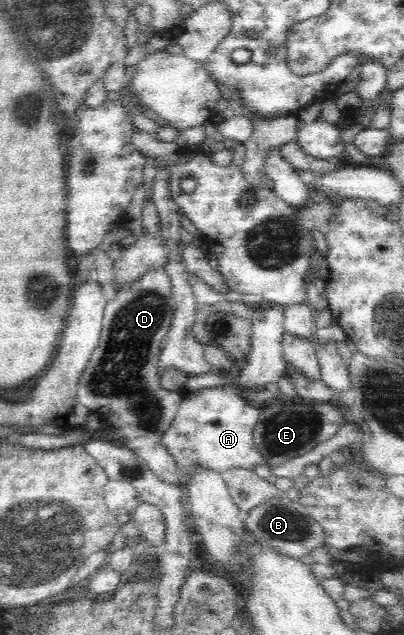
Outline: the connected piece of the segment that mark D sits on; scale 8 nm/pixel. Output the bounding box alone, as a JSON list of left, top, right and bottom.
[77,268,187,489]

